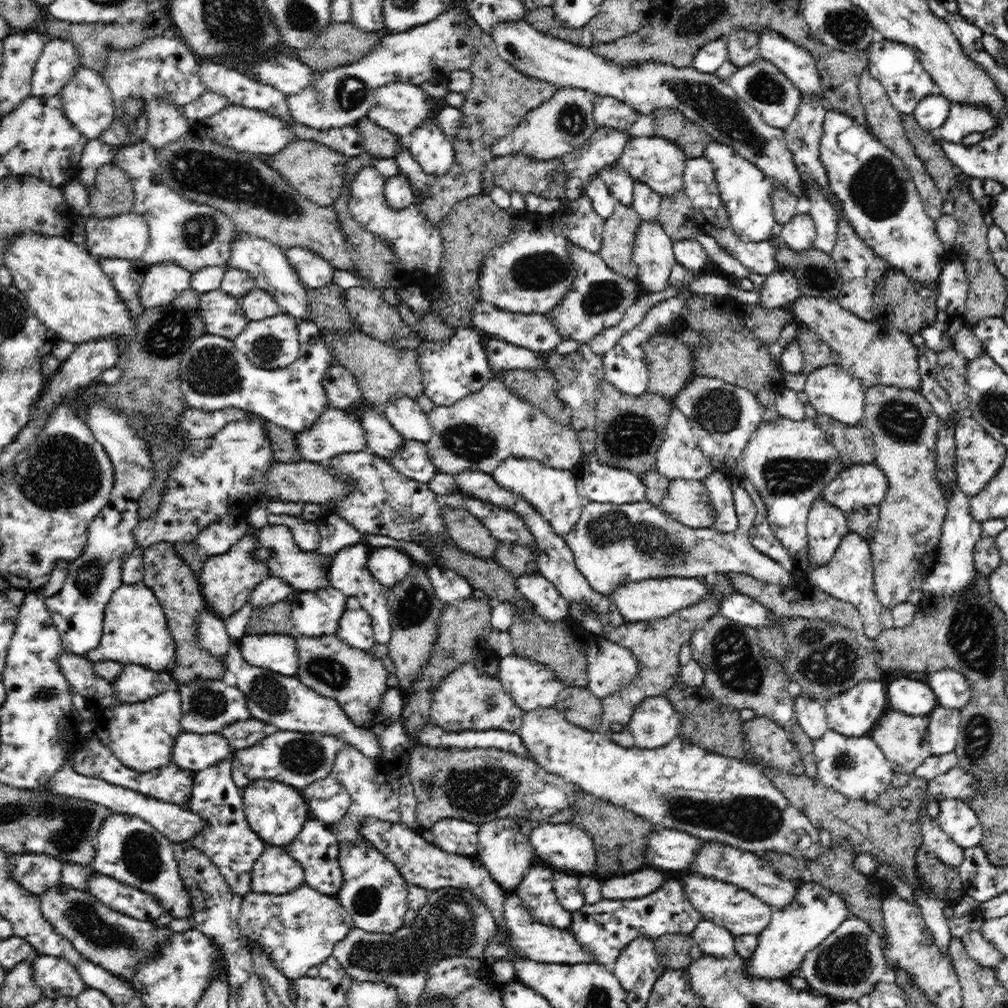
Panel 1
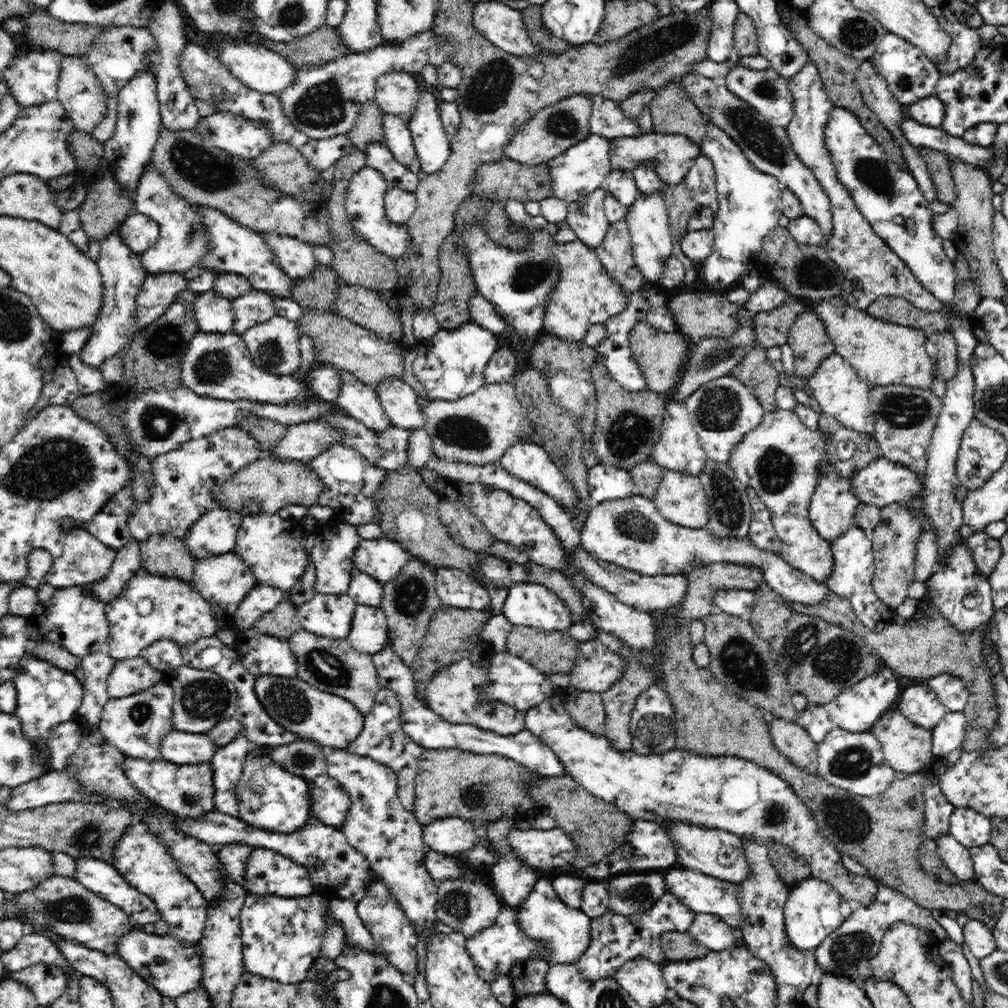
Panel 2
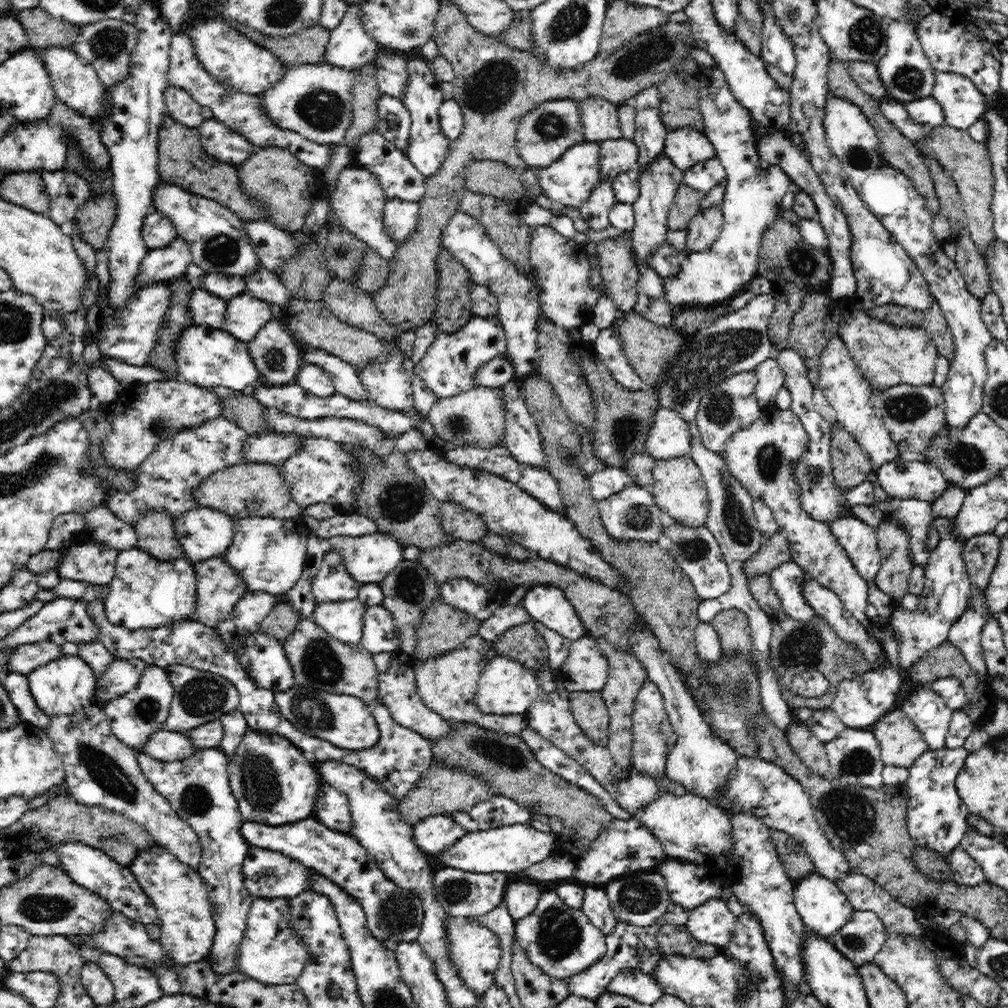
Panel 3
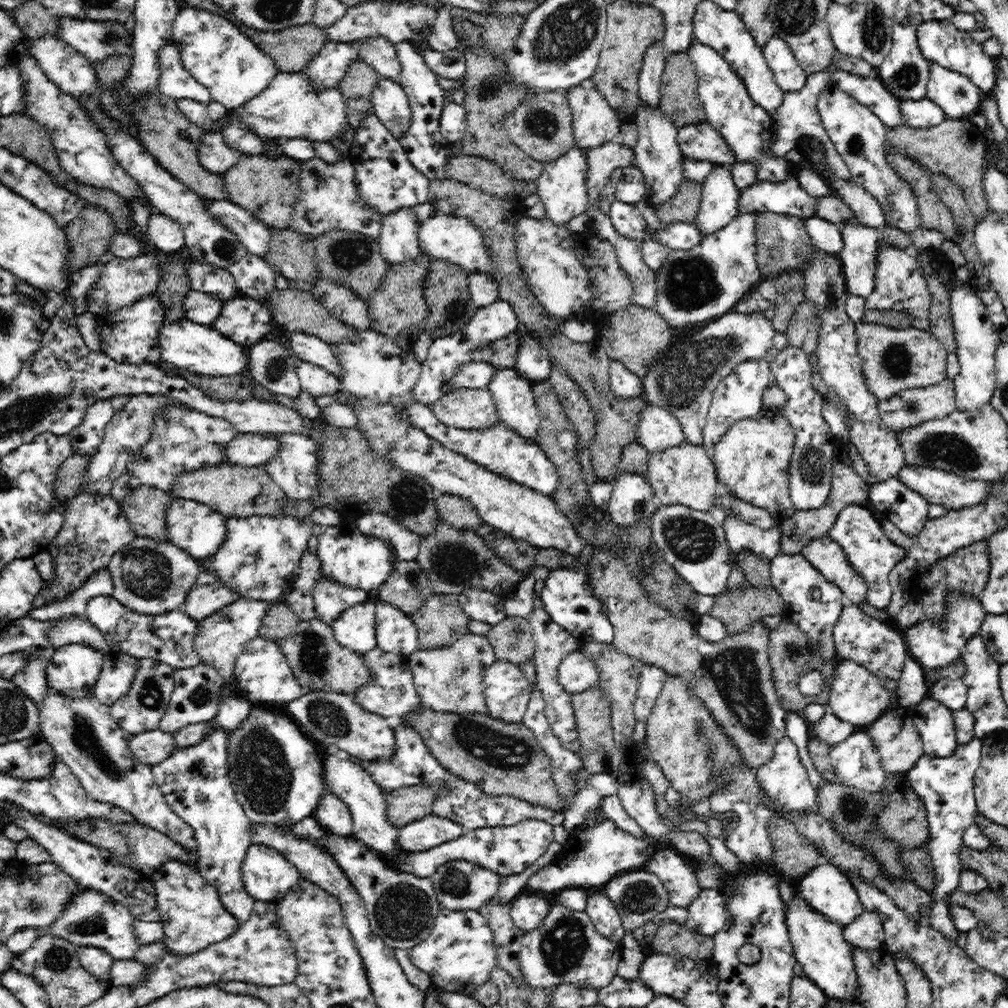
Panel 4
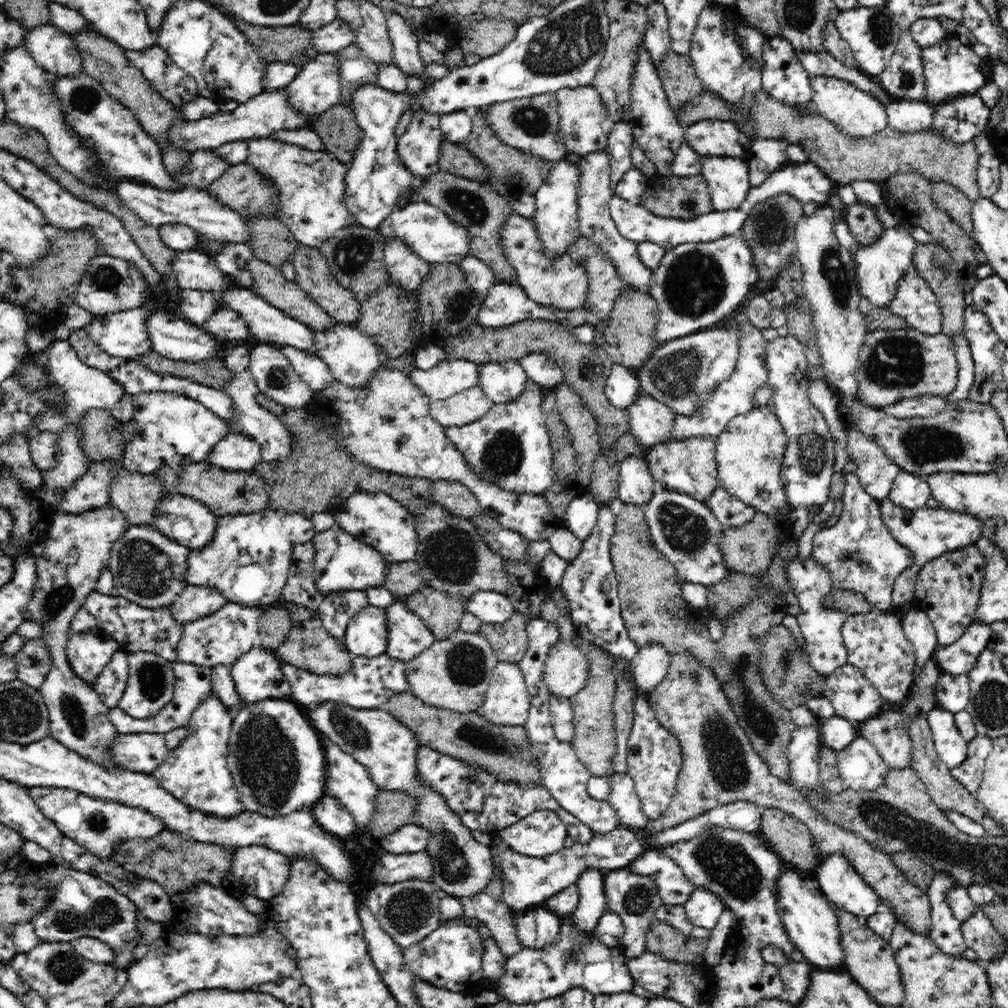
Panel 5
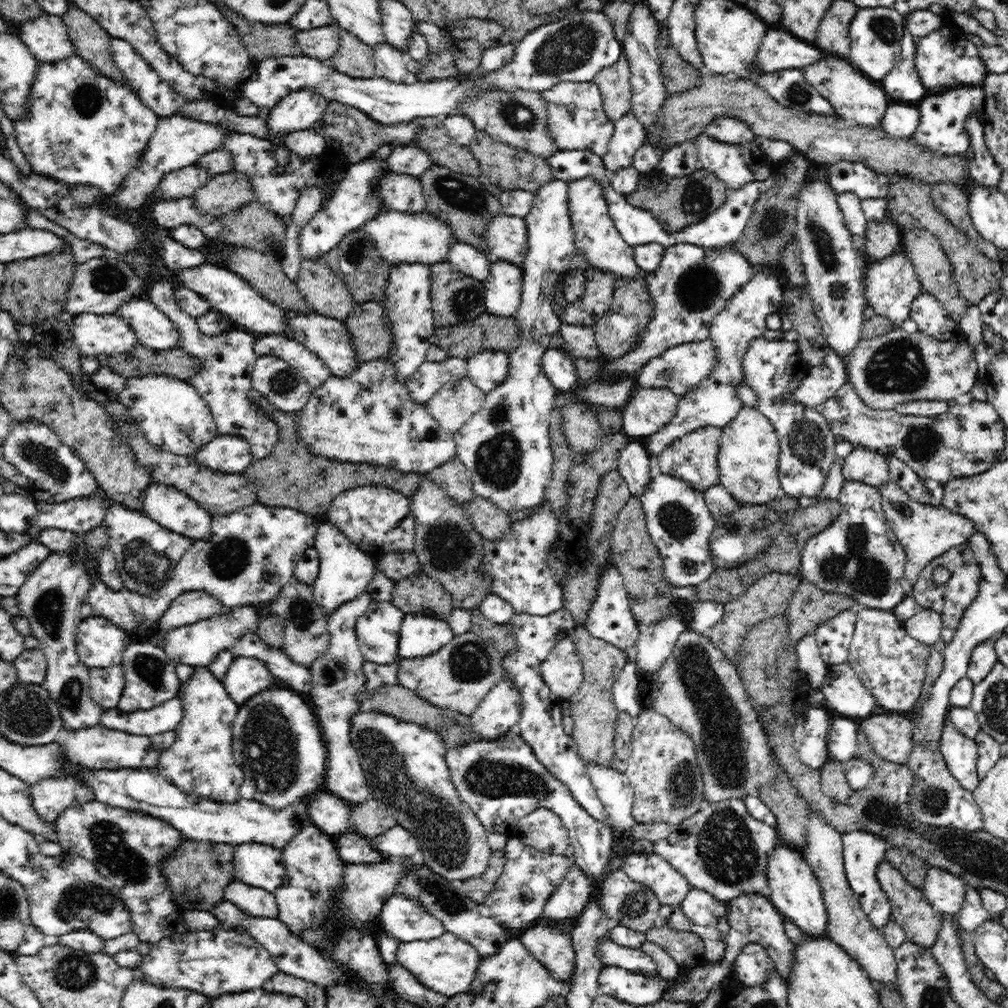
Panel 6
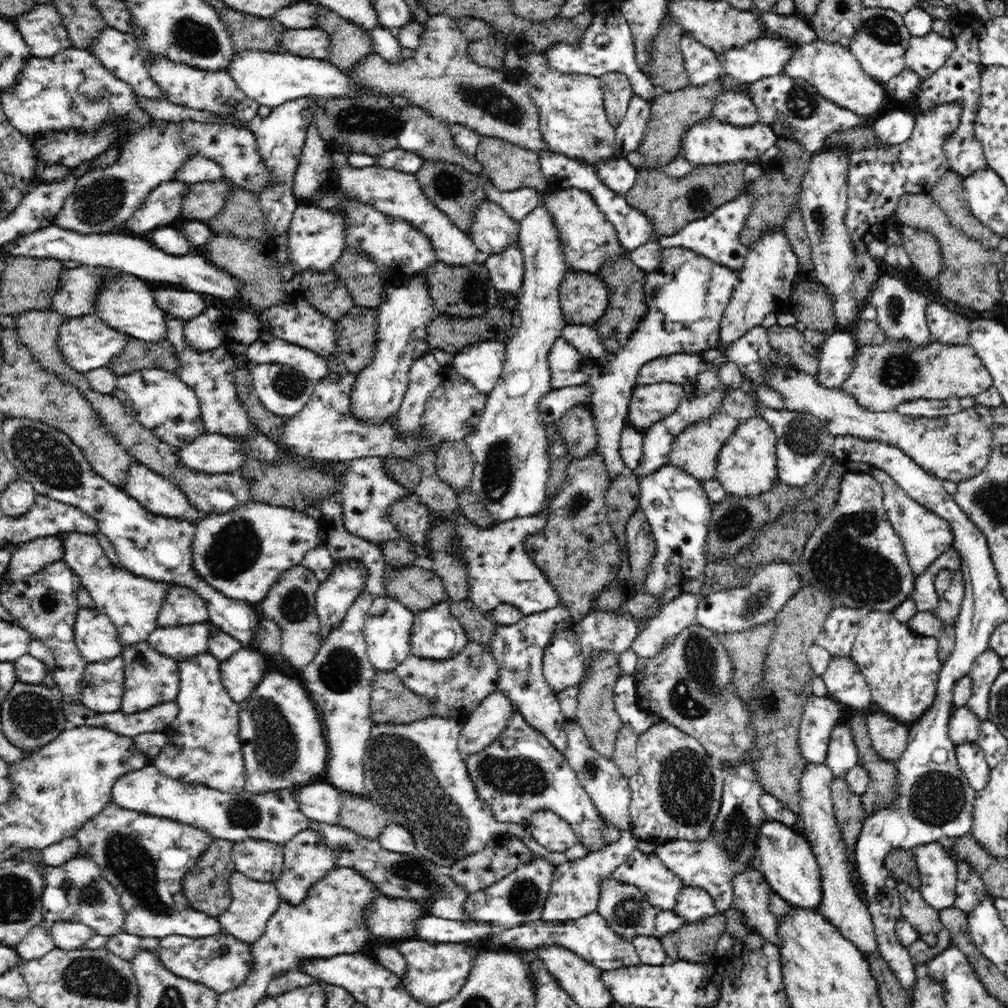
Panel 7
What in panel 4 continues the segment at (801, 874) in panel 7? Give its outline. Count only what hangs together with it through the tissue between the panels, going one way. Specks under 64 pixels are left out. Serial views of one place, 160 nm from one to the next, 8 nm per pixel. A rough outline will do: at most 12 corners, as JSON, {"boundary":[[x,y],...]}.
{"boundary":[[804,903],[786,907],[794,956],[827,998],[860,996],[843,929]]}

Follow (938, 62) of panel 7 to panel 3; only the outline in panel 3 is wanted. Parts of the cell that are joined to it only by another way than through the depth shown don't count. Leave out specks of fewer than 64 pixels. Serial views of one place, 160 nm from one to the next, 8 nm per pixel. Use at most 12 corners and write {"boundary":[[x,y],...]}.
{"boundary":[[936,71],[945,124],[968,130],[988,108],[969,78]]}

